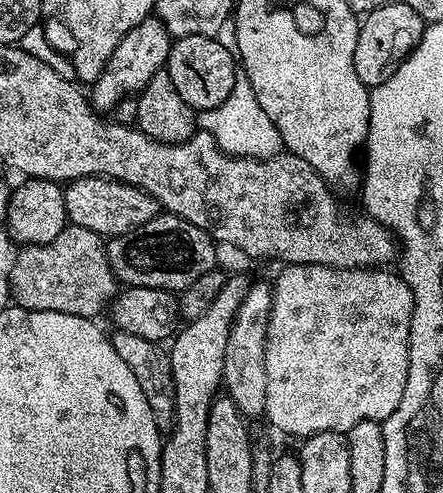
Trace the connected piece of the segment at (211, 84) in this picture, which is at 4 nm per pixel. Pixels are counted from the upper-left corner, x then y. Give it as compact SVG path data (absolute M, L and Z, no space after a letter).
M182 36L172 43L166 69L174 80L174 86L181 93L182 100L186 100L192 110L199 112L218 108L230 96L235 84L238 62L233 51L222 48L216 37Z

